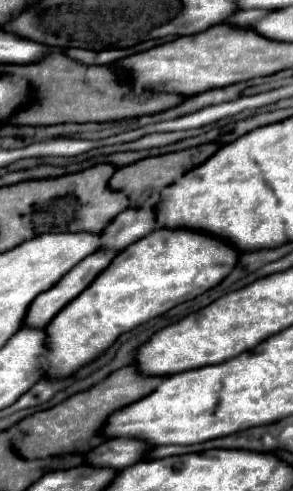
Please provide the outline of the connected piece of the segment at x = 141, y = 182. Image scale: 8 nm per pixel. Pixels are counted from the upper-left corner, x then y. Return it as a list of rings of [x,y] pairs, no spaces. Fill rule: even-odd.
[[[198,146],[174,154],[144,158],[130,166],[122,166],[114,172],[108,186],[110,190],[122,190],[126,194],[134,192],[138,196],[152,188],[154,178],[154,192],[156,192],[170,186],[176,178],[180,178],[182,174],[186,174],[196,166],[200,166]]]

